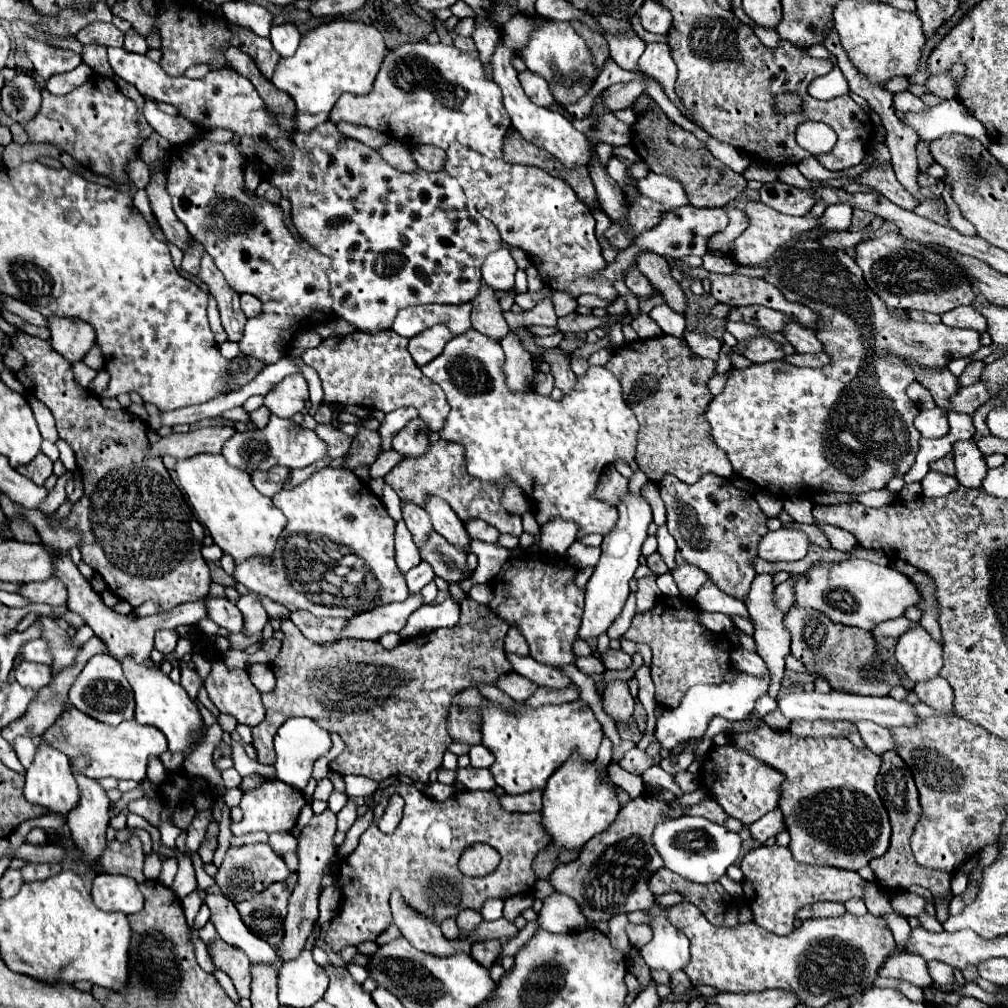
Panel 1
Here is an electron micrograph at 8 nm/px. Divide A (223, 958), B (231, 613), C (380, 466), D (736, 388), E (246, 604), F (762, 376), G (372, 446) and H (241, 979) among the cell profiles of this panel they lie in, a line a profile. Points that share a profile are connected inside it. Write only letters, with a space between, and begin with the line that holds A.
A H
B
C
D F
E
G

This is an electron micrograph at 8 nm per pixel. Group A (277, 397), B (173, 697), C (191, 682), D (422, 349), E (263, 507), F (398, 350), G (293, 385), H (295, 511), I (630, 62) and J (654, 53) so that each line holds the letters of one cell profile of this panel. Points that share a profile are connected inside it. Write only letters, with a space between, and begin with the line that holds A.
A G
B
C
D
E
F
H
I
J

